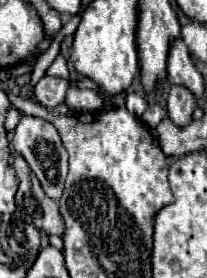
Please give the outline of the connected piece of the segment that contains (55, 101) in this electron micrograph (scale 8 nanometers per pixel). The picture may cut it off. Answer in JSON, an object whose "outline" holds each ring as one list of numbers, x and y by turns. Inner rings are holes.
{"outline":[[43,76,37,84,35,84,35,98,39,104,43,104,45,108,55,108,65,100,65,92,69,88,69,82,63,78,55,78,55,76]]}

